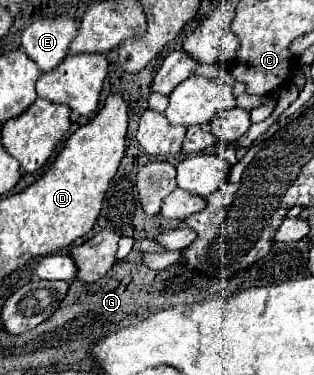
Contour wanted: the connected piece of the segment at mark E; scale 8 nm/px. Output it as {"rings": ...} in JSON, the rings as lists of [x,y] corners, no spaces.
{"rings":[[[68,16],[36,20],[22,32],[22,50],[42,72],[52,70],[68,54],[76,30],[76,22]]]}

